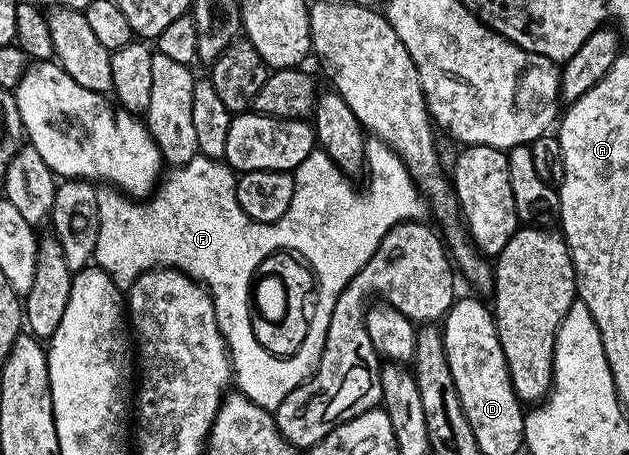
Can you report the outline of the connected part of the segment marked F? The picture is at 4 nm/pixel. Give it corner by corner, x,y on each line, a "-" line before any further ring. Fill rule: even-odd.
373,138
365,145
365,159
368,176
370,175
369,192
361,193
353,189
354,181
340,172
328,154
320,150
313,151
295,169
295,194
291,198
291,206
287,214
283,214
283,218
279,218
274,224
246,220
237,201
236,189
225,190
224,182
232,183
234,173
229,170
220,172
220,167
214,161
200,154
191,158
191,162
174,167
170,171
173,173
169,177
166,175
156,191
144,202
138,202
117,190
102,191
97,198
99,242
93,251
96,267
102,268
115,282
115,286
122,290
129,289
143,273
160,267
176,268
197,283
204,284
215,306
219,330
229,348
232,379
251,402
261,408
276,410
283,398
287,398
291,390
308,380
319,366
327,338
327,326
331,326
331,314
335,314
335,302
339,302
339,294
342,294
357,272
375,254
392,227
405,221
420,221
426,215
427,205
396,152
392,152
383,141
-
282,250
292,250
304,257
316,284
309,333
307,338
303,338
301,349
292,356
270,354
255,338
251,315
251,289
255,284
255,270
260,269
267,257

